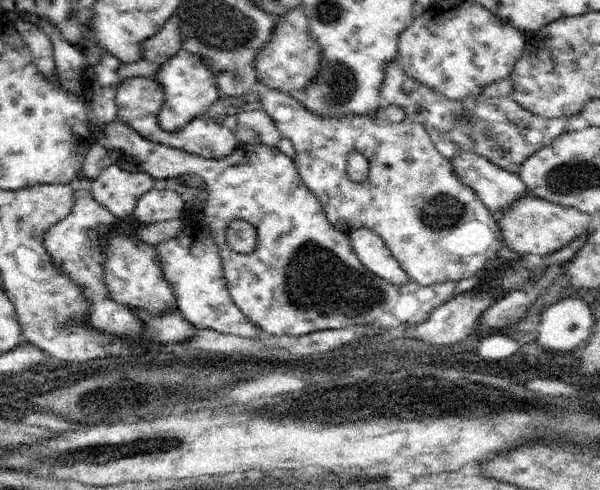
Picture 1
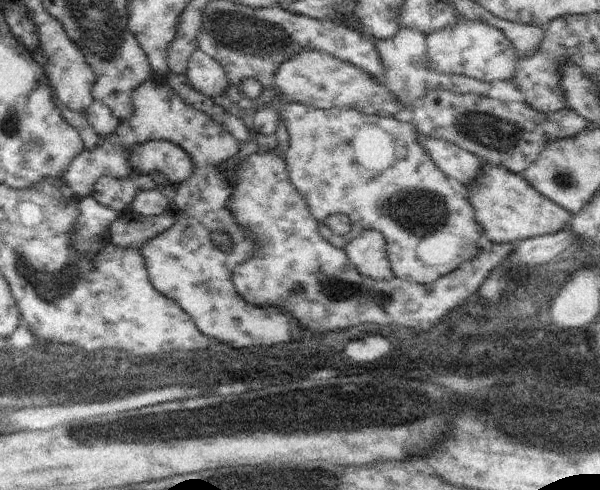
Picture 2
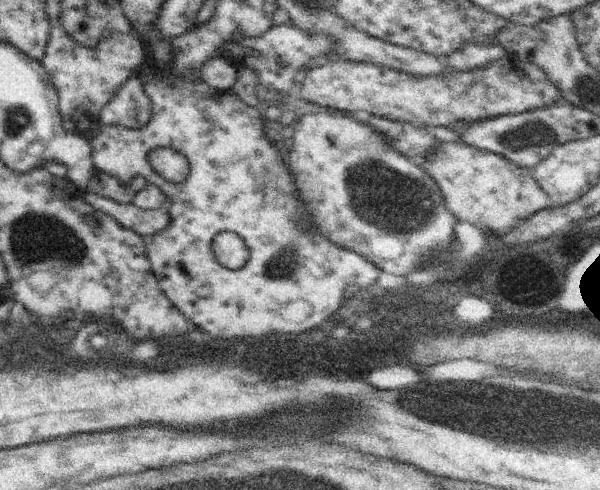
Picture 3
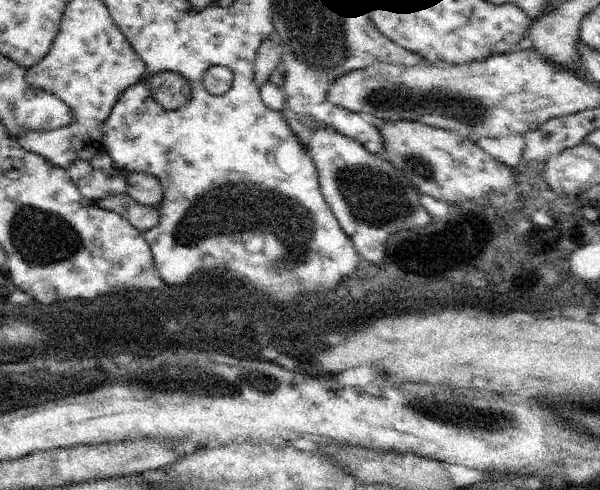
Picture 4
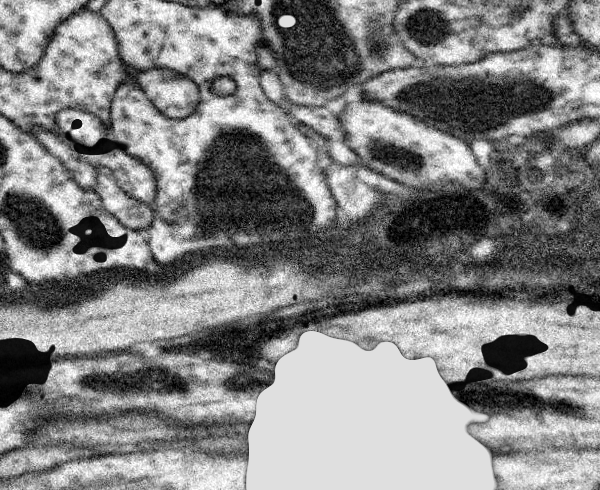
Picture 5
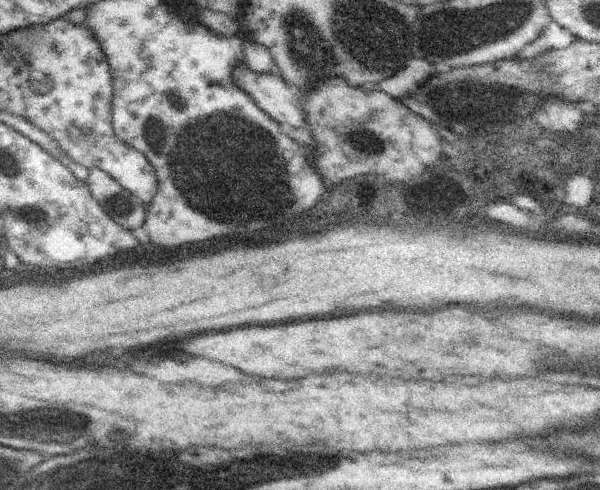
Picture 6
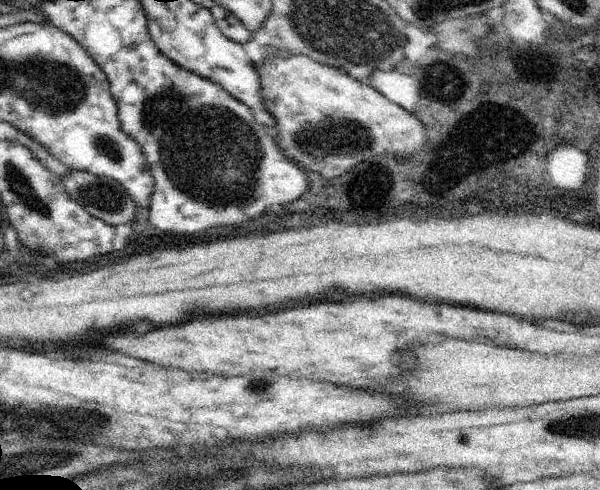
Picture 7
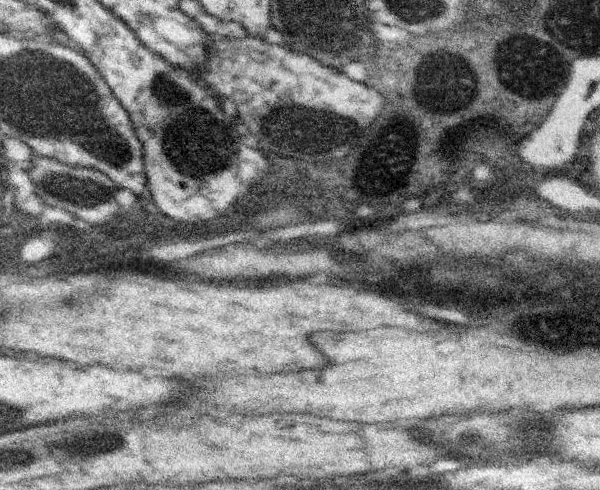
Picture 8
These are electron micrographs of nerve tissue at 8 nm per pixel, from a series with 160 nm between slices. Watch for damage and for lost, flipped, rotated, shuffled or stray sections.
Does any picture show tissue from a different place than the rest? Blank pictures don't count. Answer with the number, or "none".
none

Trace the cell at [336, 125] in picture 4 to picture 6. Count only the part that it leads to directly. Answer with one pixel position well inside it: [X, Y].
[271, 92]

